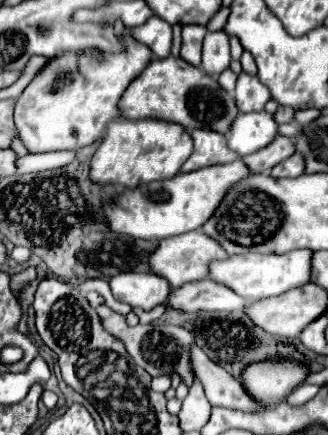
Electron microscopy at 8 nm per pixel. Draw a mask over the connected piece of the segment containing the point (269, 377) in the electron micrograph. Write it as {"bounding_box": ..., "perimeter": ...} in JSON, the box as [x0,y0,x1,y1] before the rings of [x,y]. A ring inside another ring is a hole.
{"bounding_box":[240,357,310,407],"perimeter":[[[272,357],[244,367],[240,379],[248,395],[262,407],[278,407],[306,381],[310,367],[292,357]]]}

